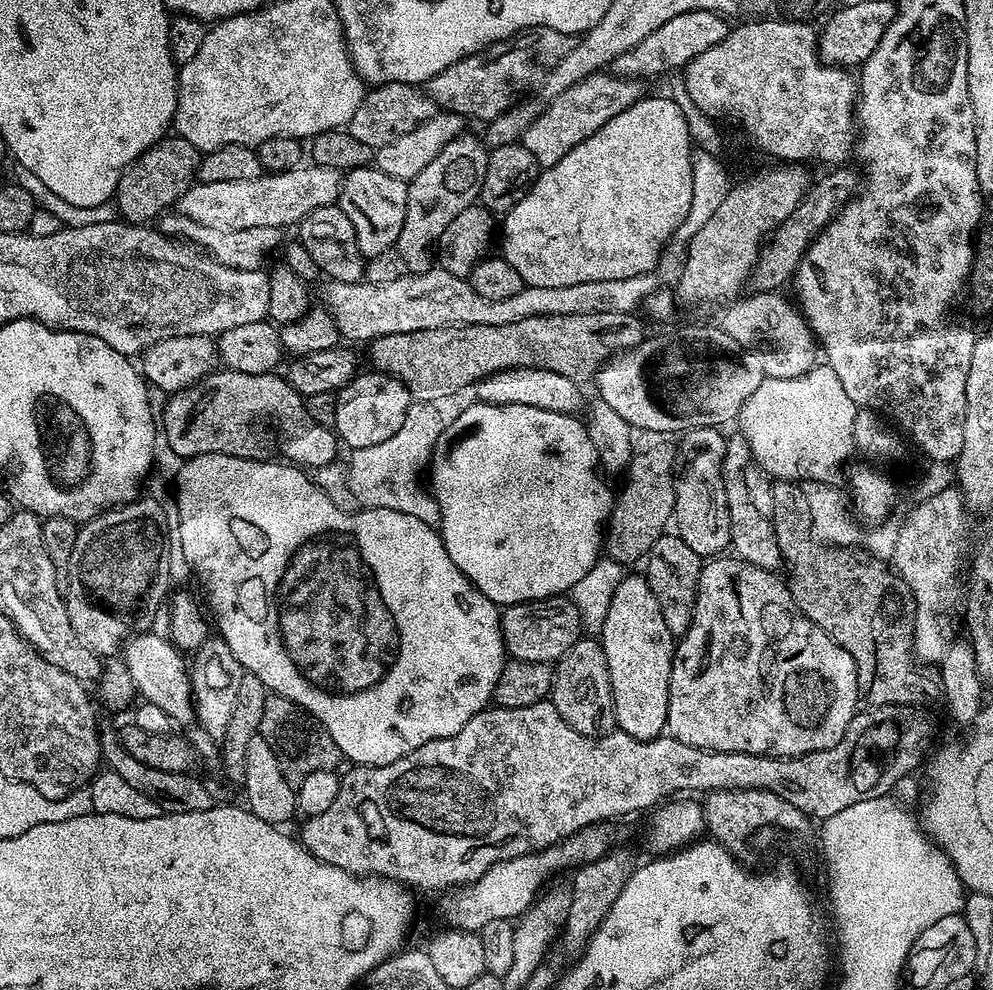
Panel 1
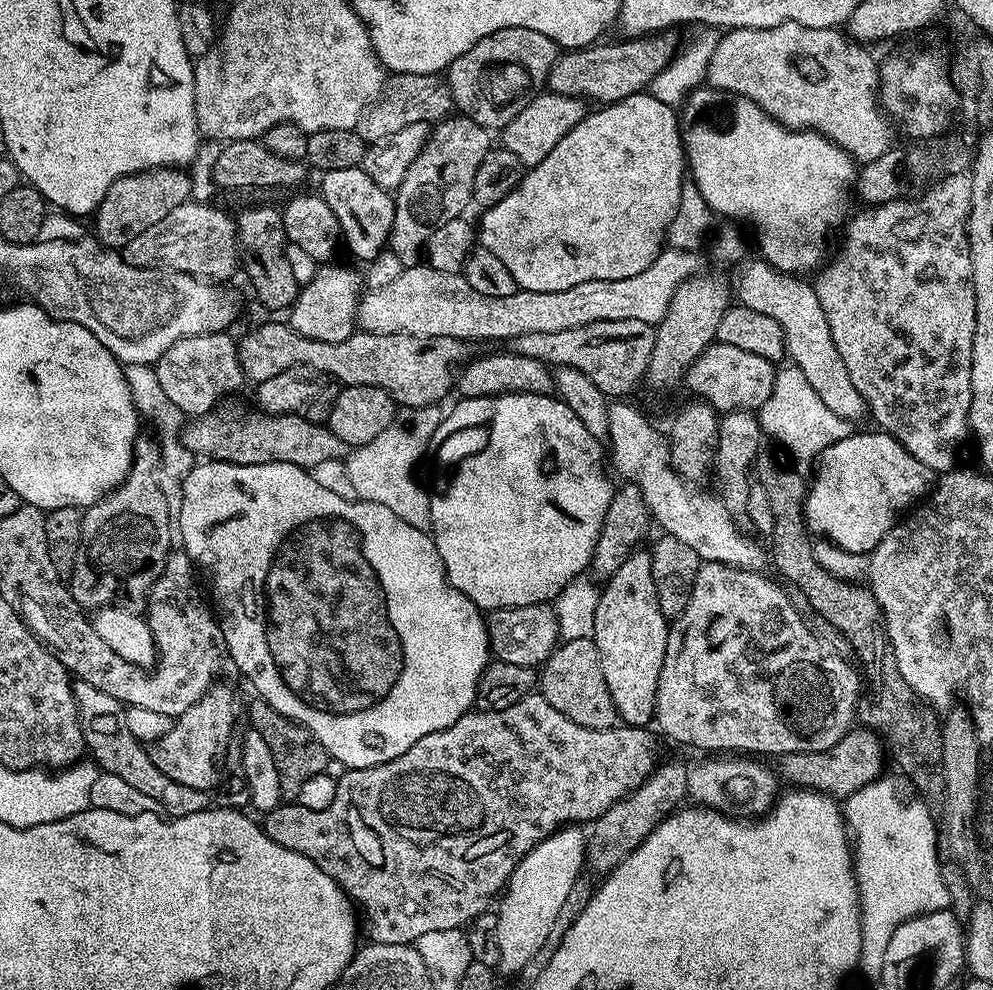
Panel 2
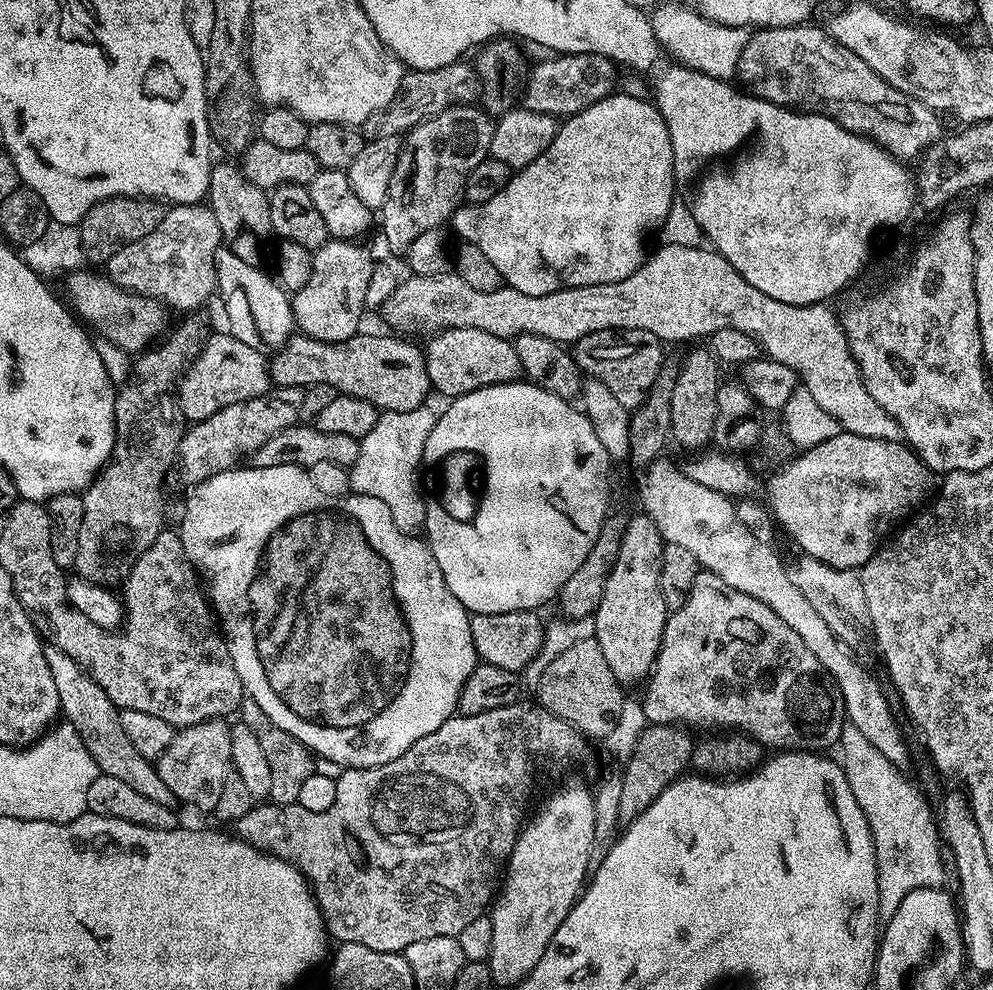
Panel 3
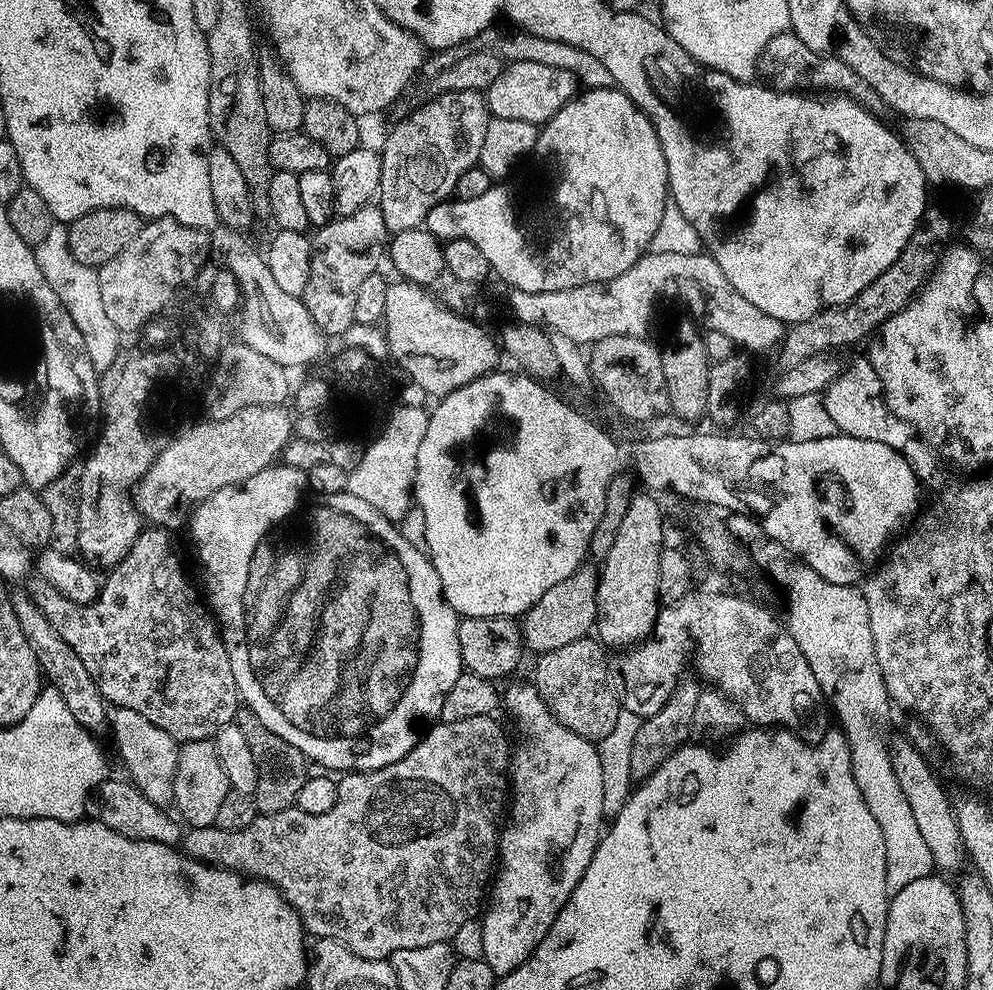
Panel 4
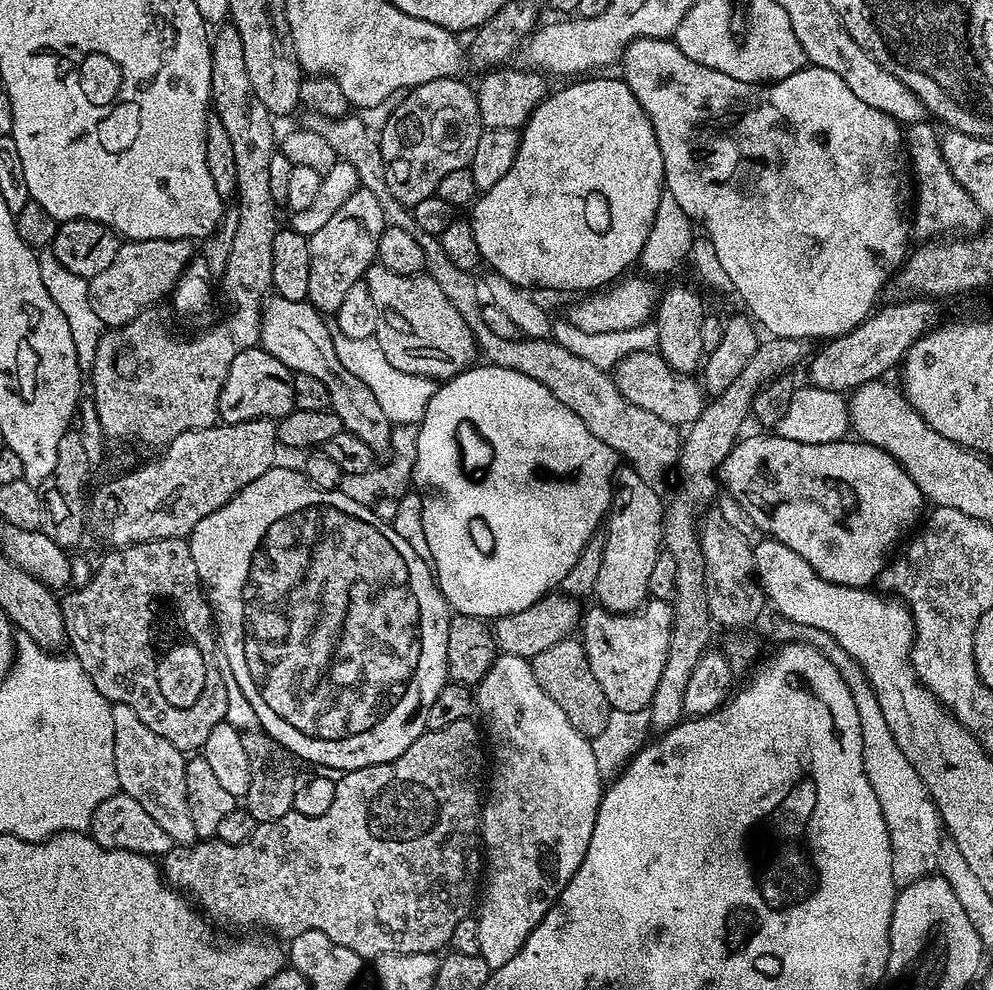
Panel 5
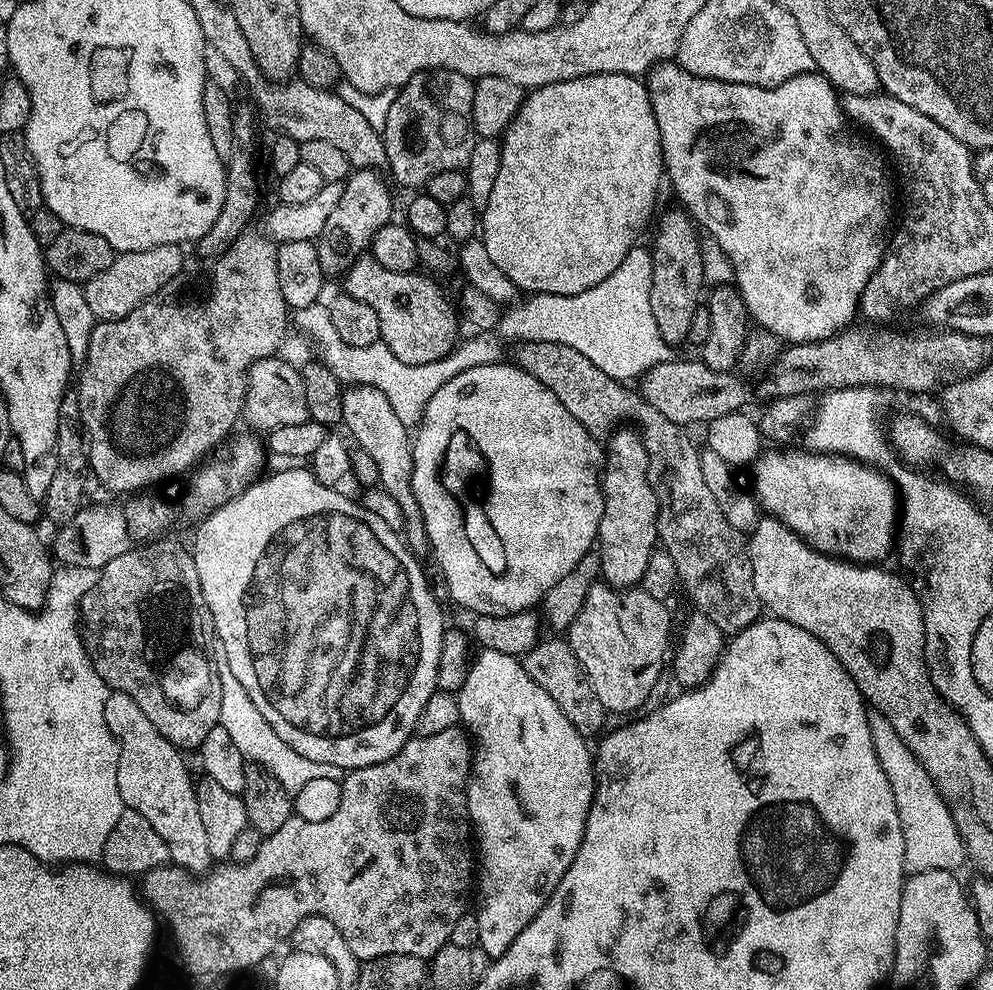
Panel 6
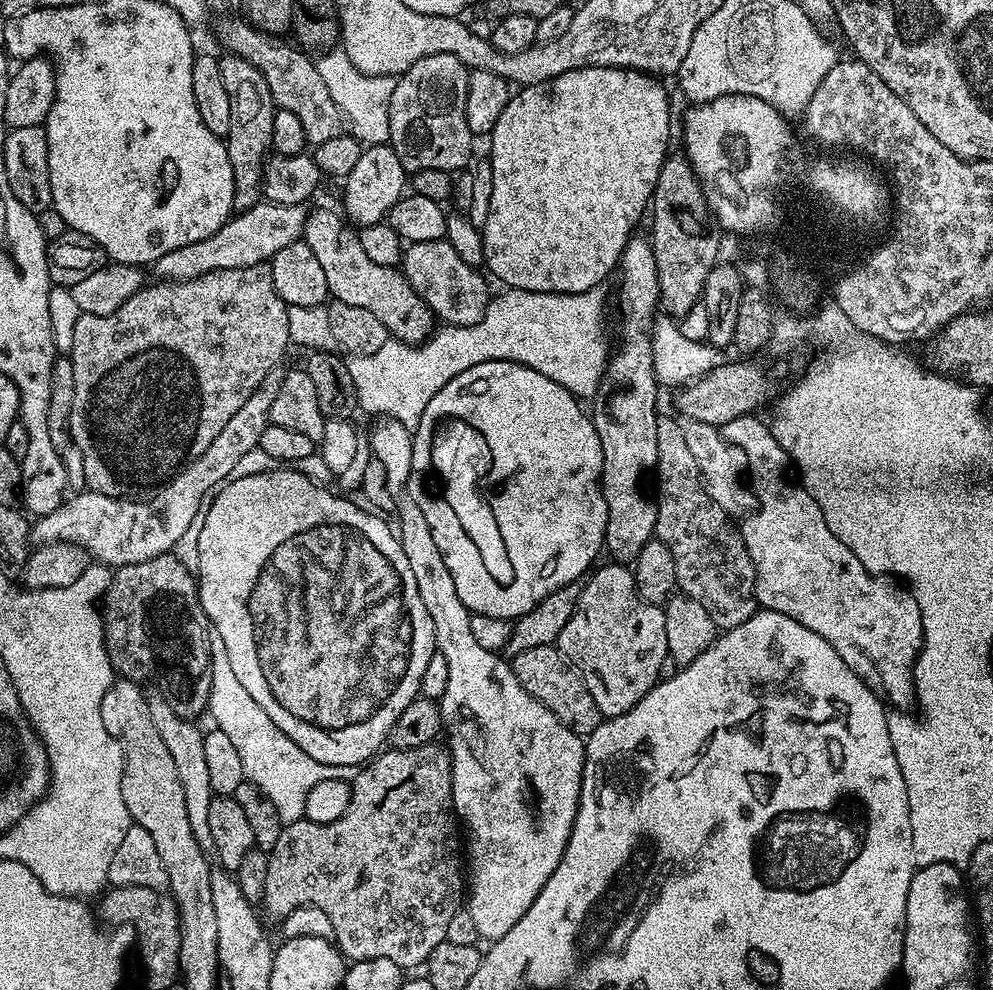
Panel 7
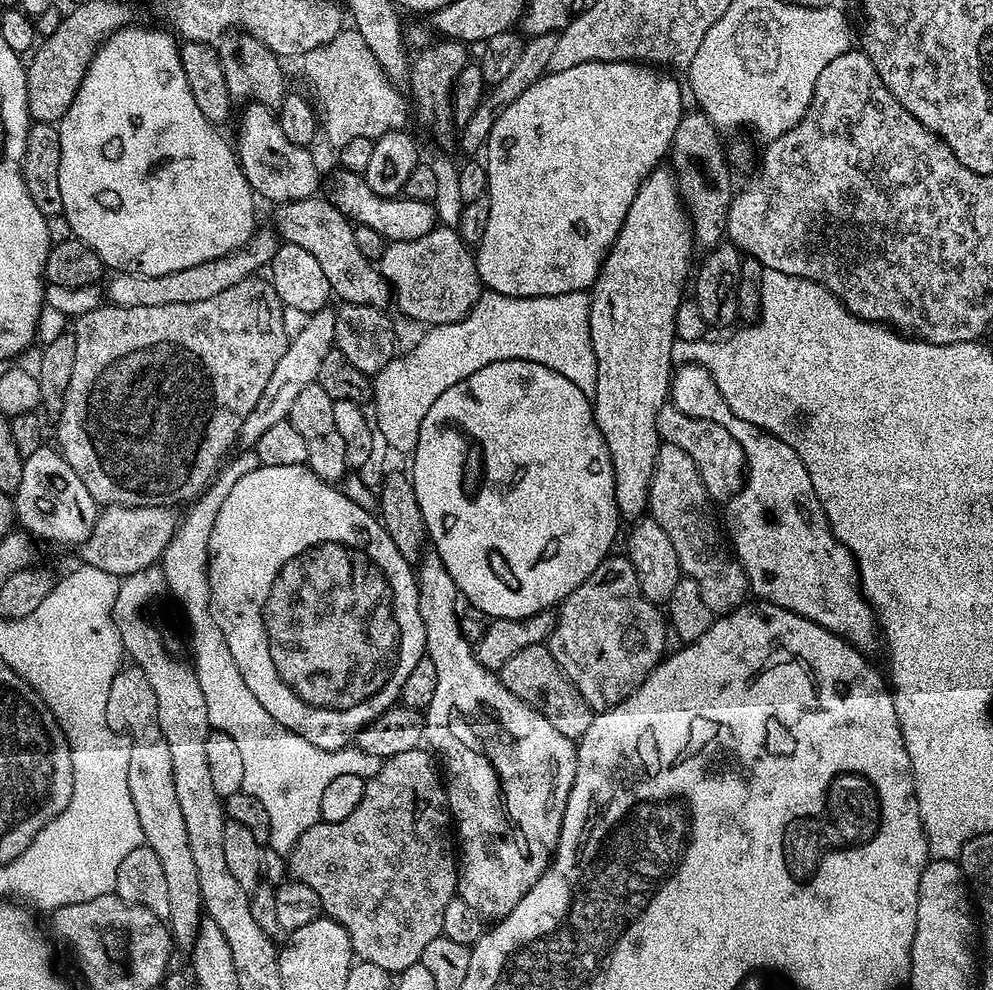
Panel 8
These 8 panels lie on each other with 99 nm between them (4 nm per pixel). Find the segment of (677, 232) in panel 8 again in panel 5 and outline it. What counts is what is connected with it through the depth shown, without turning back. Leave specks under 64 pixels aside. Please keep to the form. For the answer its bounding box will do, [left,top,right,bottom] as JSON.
[594,466,666,612]

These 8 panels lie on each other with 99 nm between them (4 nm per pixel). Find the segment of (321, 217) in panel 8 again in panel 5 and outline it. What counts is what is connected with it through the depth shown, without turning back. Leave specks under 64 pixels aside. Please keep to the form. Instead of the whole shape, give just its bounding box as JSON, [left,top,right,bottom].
[363,262,478,382]

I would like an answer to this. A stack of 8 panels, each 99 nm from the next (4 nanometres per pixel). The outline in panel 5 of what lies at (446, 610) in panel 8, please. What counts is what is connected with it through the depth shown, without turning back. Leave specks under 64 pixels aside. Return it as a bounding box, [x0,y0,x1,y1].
[259,294,602,970]

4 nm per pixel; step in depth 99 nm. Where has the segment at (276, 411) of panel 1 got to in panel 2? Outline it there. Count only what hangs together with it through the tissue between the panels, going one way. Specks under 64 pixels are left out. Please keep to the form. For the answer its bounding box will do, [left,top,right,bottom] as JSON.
[182,406,350,469]

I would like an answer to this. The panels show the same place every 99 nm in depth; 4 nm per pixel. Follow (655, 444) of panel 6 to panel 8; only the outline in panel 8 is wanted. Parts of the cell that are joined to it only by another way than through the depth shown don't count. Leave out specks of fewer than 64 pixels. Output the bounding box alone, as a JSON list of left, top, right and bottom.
[648,443,750,614]

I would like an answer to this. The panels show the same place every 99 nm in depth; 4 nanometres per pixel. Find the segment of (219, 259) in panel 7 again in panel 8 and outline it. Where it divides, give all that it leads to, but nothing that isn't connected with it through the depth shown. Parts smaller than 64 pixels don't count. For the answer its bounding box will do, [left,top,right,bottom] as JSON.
[106,230,278,308]

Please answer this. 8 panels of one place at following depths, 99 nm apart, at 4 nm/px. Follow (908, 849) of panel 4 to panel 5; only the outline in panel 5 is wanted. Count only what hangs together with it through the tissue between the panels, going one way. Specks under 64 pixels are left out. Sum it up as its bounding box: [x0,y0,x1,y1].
[858,705,942,889]

